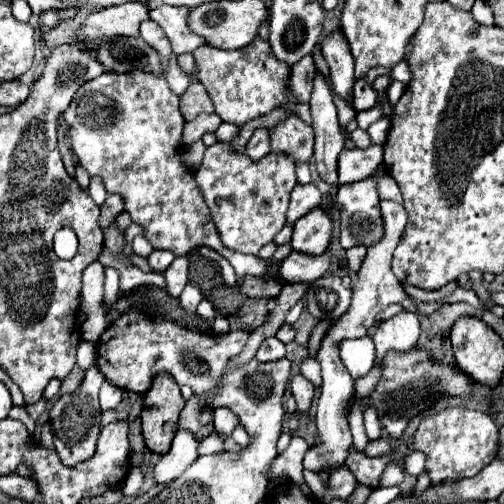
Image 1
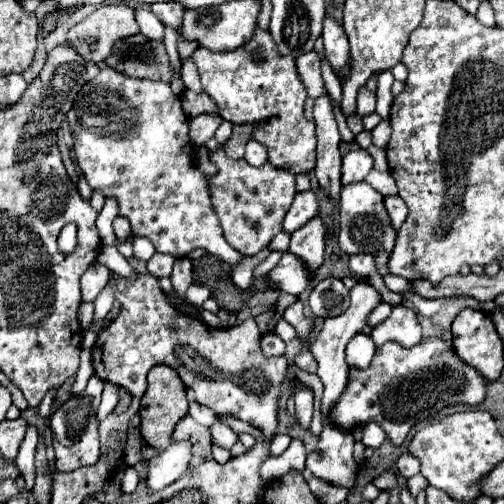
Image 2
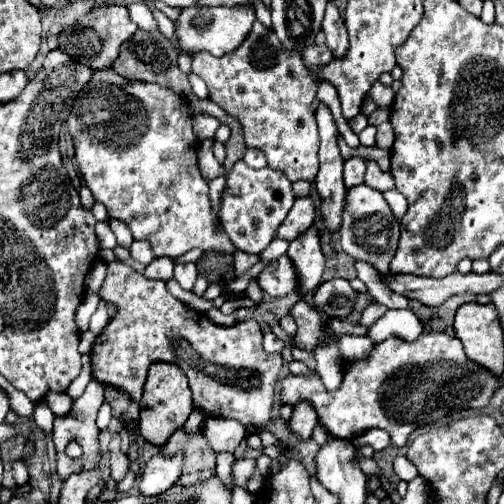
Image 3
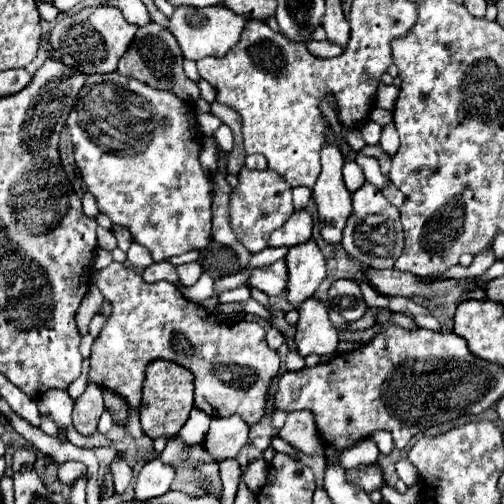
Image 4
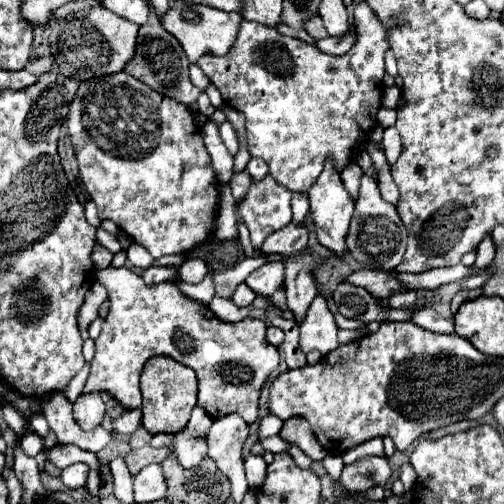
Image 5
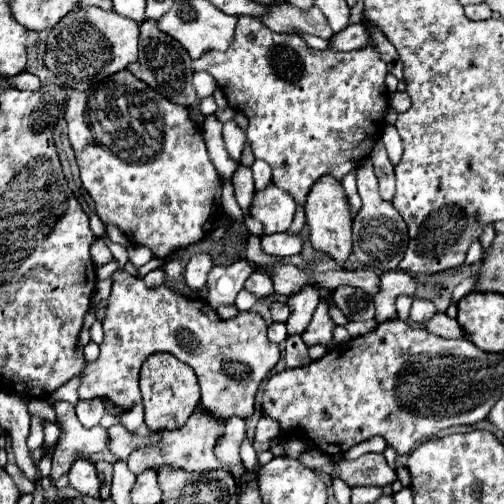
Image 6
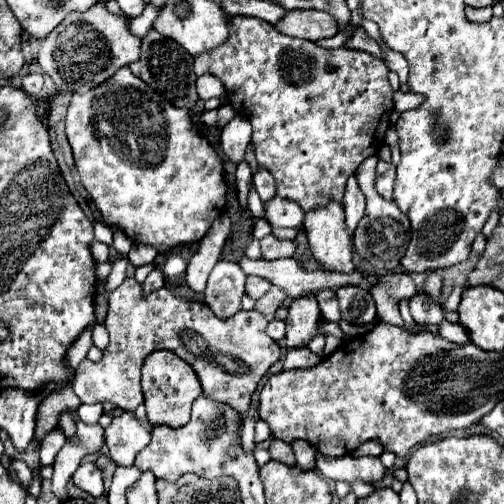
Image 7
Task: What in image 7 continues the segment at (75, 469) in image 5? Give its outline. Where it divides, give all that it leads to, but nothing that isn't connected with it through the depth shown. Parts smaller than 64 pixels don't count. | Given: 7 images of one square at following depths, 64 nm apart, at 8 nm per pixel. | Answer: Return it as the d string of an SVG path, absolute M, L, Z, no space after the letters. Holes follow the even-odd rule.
M83 463L78 466L78 470L72 476L72 482L84 490L86 494L90 494L92 498L100 498L102 496L102 472L96 468L94 463Z

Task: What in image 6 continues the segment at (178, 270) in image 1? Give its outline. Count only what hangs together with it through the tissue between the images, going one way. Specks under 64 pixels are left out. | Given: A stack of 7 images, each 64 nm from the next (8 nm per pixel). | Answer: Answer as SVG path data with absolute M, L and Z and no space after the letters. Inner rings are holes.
M196 254L196 256L192 256L190 262L186 264L186 270L184 270L186 284L192 290L202 288L206 284L210 268L212 268L212 256L208 256L208 254Z

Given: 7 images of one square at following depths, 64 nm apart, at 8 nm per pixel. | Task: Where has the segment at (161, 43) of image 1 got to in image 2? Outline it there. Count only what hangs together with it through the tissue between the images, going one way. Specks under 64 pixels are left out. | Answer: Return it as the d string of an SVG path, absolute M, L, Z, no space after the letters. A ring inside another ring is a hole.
M136 10L136 22L140 26L140 32L148 38L148 40L156 40L156 42L164 42L164 24L148 10Z

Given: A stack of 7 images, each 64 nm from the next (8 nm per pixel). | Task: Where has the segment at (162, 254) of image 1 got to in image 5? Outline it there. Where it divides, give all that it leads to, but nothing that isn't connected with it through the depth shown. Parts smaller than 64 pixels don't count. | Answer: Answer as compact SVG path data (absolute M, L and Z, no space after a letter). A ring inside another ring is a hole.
M150 266L144 270L142 274L146 284L160 284L164 280L176 280L178 278L178 270L174 266Z

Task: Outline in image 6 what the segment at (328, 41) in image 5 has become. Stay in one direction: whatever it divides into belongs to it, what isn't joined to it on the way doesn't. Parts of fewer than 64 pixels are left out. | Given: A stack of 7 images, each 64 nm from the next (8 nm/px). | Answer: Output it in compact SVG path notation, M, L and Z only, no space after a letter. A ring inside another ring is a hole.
M350 24L348 28L344 28L342 32L338 32L330 38L330 50L348 52L348 50L362 48L366 42L368 42L368 36L366 36L364 26L362 24Z

